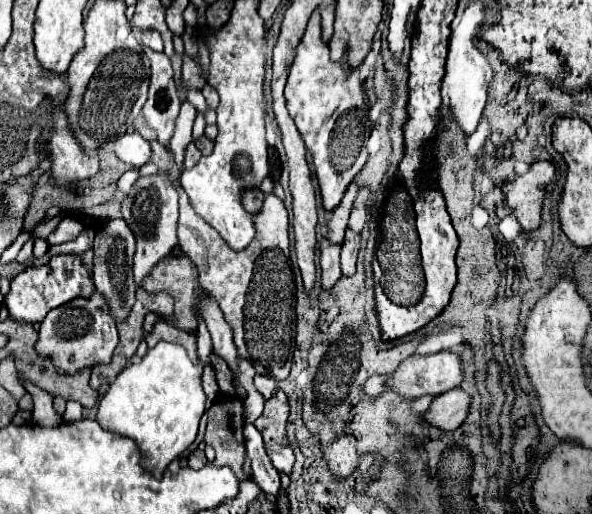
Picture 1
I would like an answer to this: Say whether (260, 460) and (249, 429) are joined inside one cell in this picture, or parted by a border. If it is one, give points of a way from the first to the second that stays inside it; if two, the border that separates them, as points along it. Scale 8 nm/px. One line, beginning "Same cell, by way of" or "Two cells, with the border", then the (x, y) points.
Same cell, by way of (252, 452), (256, 441)

